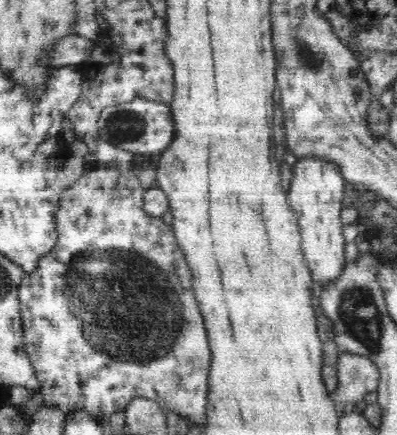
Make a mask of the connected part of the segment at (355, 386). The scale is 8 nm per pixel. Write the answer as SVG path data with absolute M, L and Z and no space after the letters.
M341 353L335 365L337 387L330 395L337 412L343 405L350 405L365 399L371 391L378 391L380 371L368 357Z

